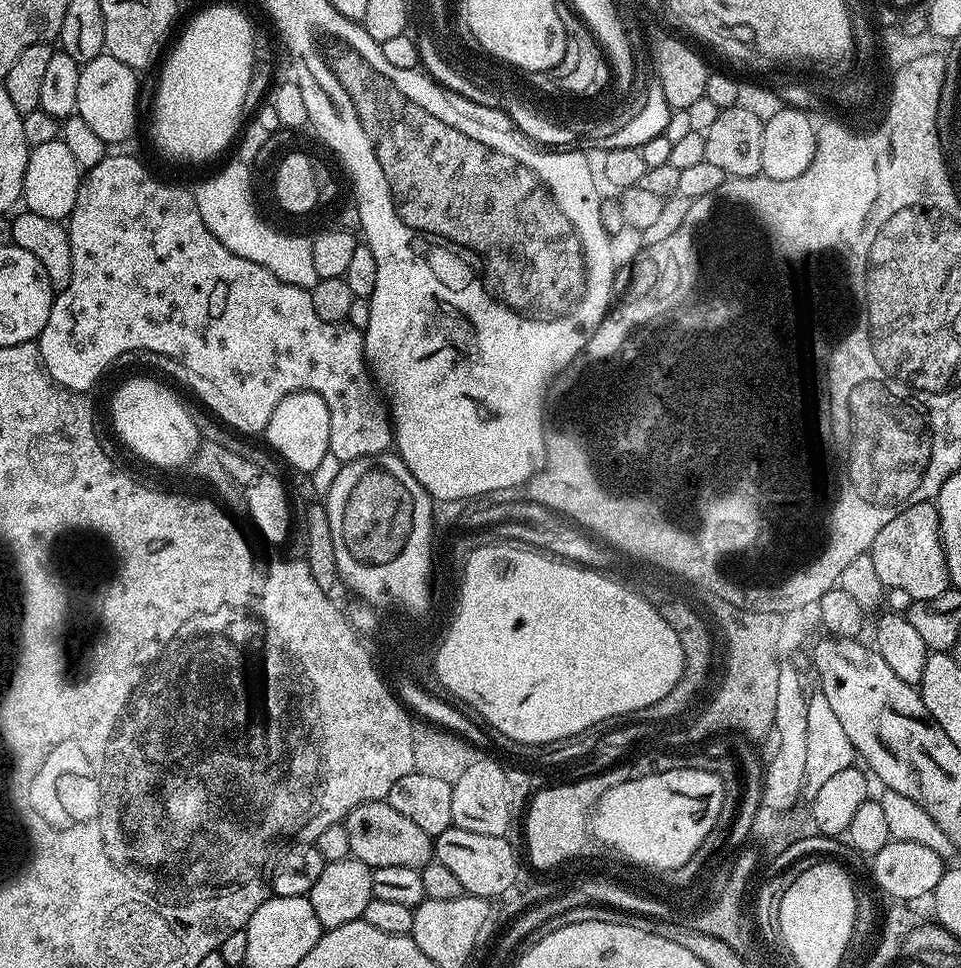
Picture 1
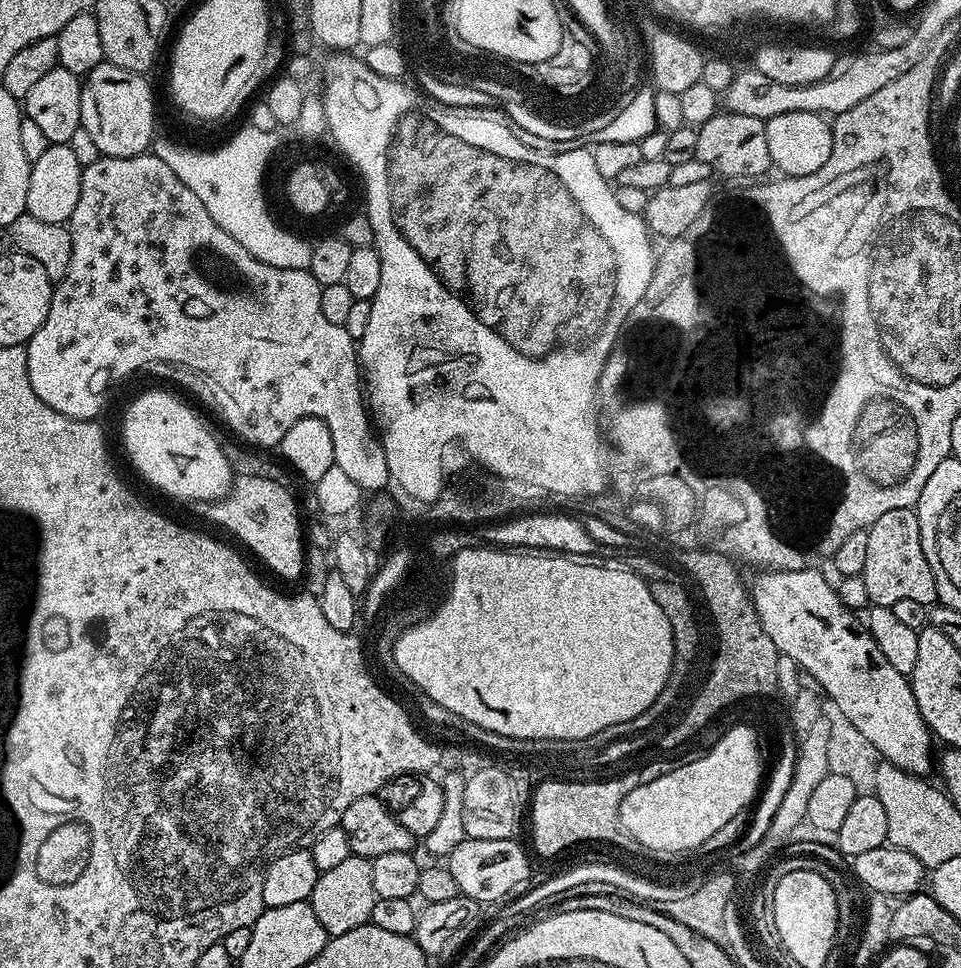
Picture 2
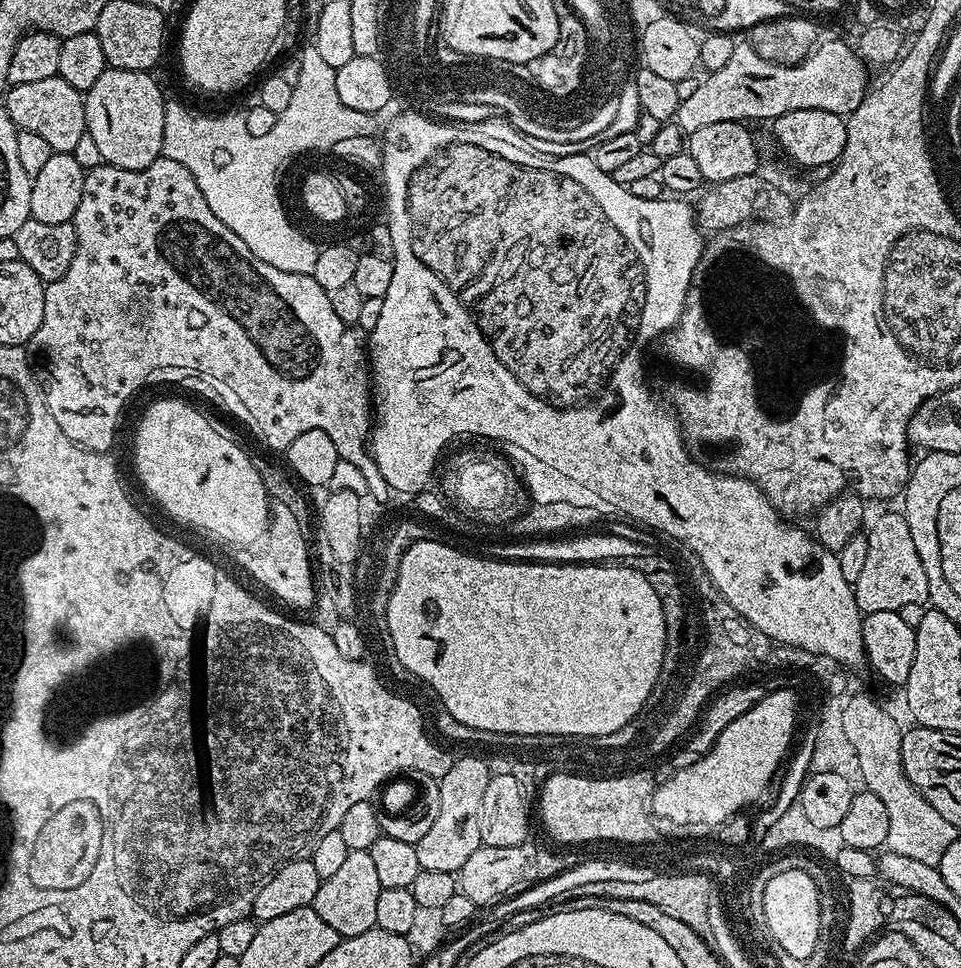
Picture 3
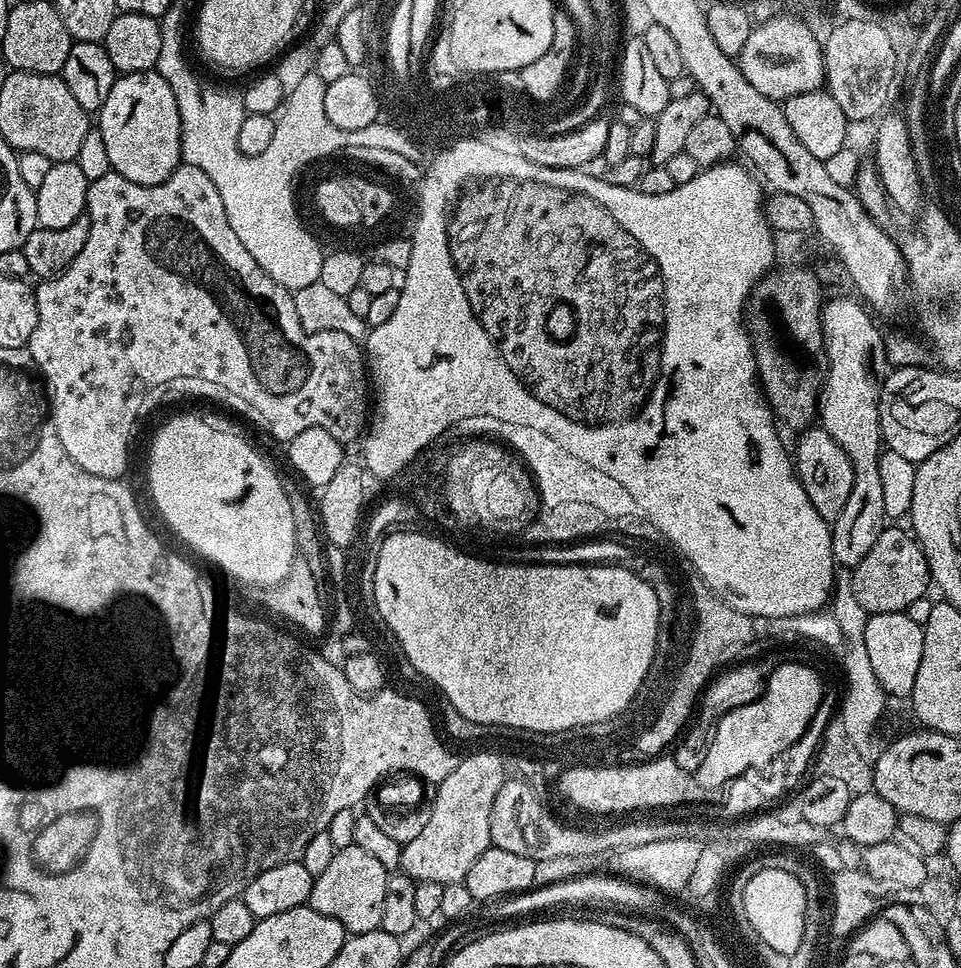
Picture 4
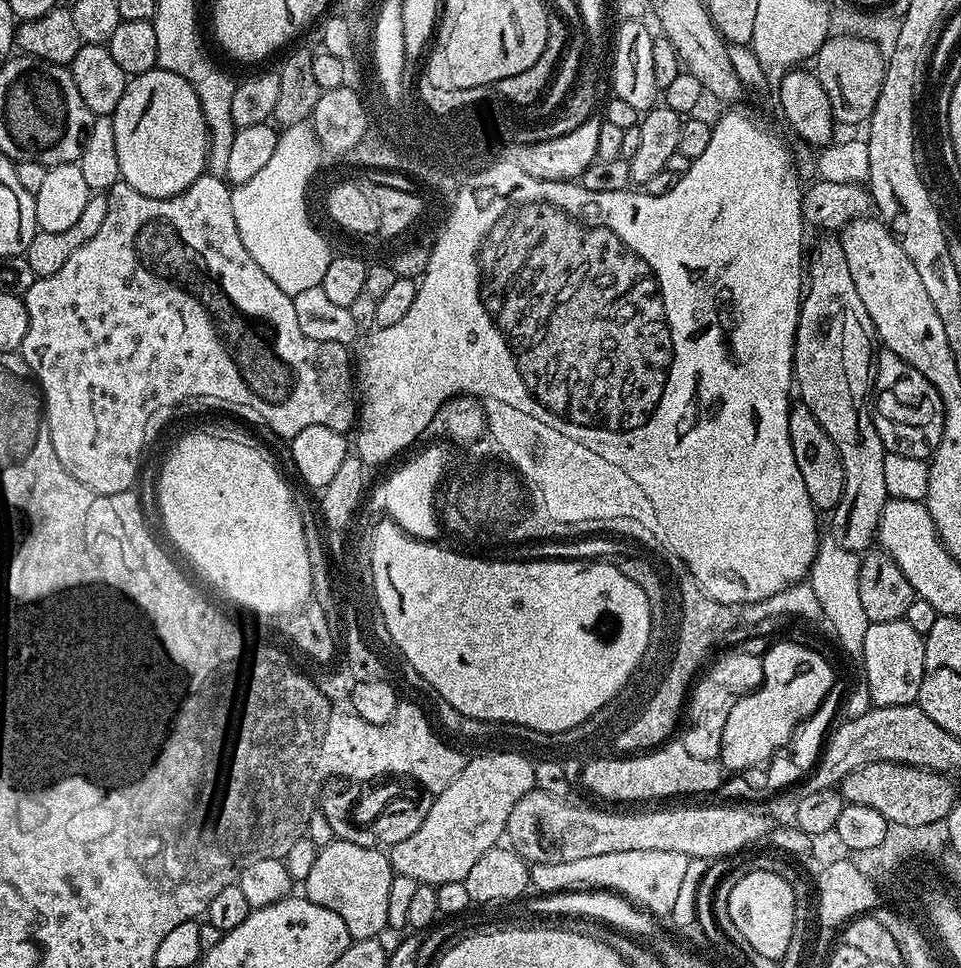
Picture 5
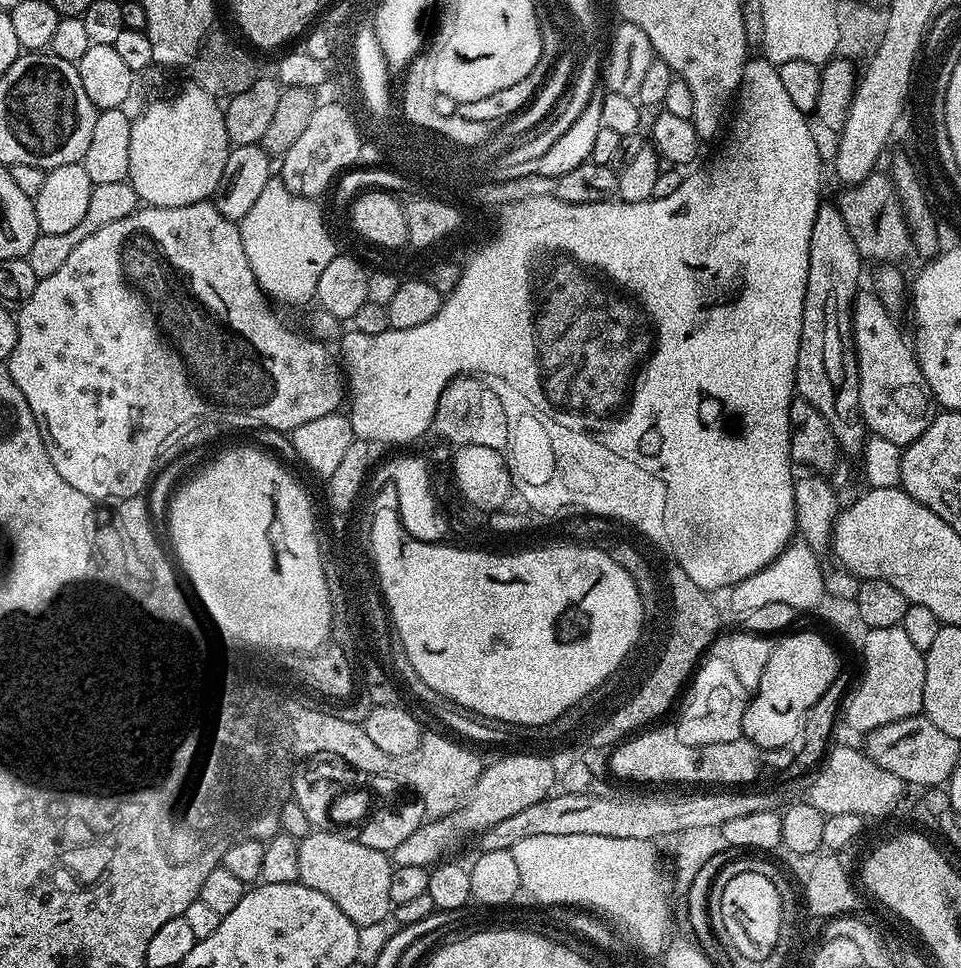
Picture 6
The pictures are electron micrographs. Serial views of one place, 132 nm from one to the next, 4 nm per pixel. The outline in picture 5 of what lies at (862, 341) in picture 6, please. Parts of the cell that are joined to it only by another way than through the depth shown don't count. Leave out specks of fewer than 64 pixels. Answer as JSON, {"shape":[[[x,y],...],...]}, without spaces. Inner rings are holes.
{"shape":[[[893,352],[881,353],[874,364],[874,395],[870,400],[874,426],[888,452],[927,461],[935,452],[944,429],[944,404],[938,390],[934,390],[914,366],[902,362]]]}

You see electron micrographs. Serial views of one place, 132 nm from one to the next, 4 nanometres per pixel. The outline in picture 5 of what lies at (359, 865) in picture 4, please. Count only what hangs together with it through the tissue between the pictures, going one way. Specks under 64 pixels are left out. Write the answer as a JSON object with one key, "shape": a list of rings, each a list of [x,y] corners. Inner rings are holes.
{"shape":[[[336,838],[317,851],[314,866],[302,881],[302,892],[310,902],[334,910],[346,922],[353,941],[370,940],[388,928],[386,905],[393,875],[389,857],[379,847],[354,846],[354,842]]]}

